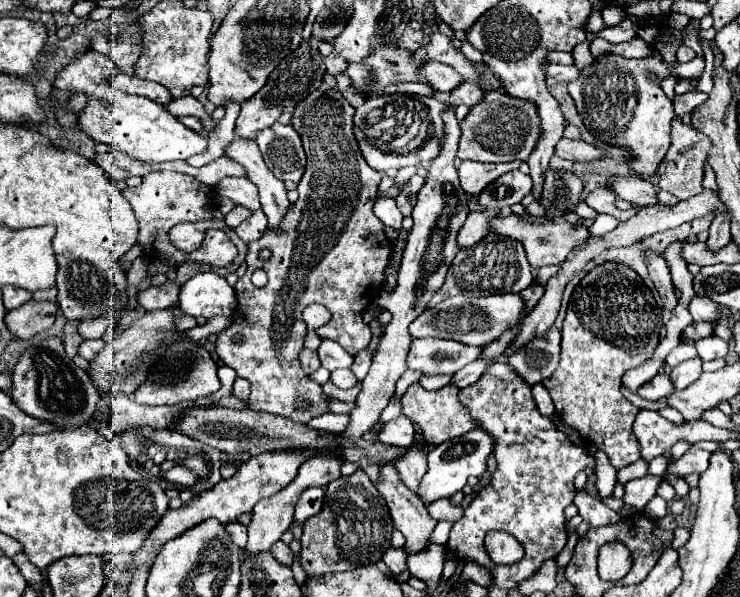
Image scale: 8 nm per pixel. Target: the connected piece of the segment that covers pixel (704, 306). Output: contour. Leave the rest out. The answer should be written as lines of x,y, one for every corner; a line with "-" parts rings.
695,296
689,302
689,312
695,322
711,322
713,326
721,322
721,308
713,300
707,300
707,298

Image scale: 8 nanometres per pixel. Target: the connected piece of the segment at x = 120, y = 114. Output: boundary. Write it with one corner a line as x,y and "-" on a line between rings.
87,48
81,54
77,54
77,58
67,68
63,68
53,80
55,88
81,90
91,98
87,108
79,114
79,128
85,134
89,134
97,142
111,144
113,148
143,162
187,160
189,156
205,150
207,140
201,134
185,128
171,114
167,114
167,110
161,104
155,104
145,96
129,96
113,88
107,82
107,78
115,72
117,68
105,54

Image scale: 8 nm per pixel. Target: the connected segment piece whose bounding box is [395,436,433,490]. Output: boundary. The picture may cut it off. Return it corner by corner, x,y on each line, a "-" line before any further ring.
419,436
419,442
415,440
411,444
411,448
405,450
405,454
399,458
399,462
395,464
403,484
409,490
415,490
423,478
423,474
427,472
427,454
433,450
433,444
427,444
425,436

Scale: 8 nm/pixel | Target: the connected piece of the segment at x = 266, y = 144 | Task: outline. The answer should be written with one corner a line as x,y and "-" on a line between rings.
273,124
257,136
257,146
267,168
279,180
299,182
305,172
305,150
299,134
291,124

